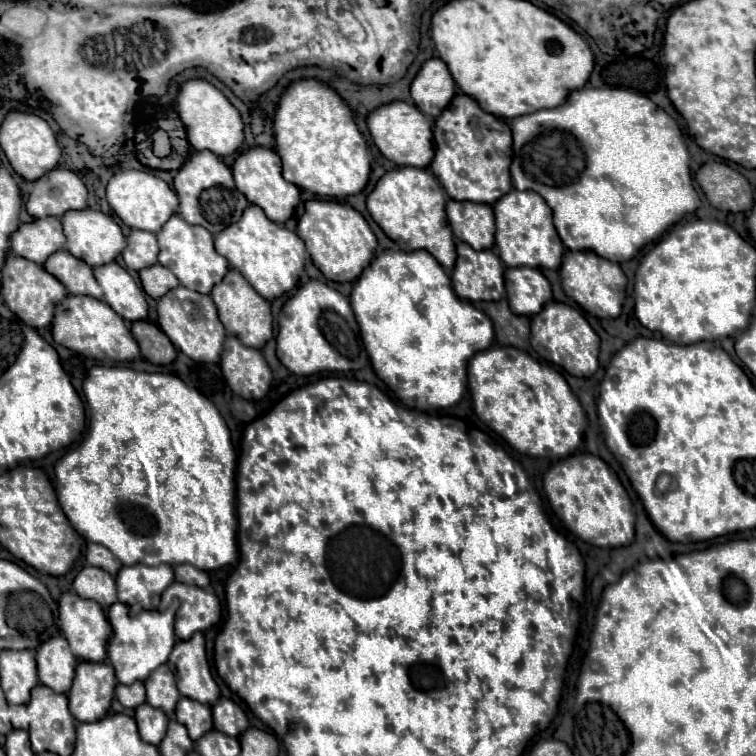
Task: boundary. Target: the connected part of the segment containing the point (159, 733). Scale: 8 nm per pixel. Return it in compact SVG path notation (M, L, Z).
M141 704L135 710L135 722L137 722L141 738L153 746L159 746L159 742L167 734L169 718L165 716L165 712L161 712L149 704Z

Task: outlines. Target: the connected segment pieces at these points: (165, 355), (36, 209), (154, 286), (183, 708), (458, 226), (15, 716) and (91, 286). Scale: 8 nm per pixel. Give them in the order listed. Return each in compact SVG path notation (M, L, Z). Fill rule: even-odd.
M133 322L131 334L137 340L141 354L151 364L171 364L177 356L175 346L165 338L165 334L151 322Z
M55 168L39 178L27 200L27 212L33 218L61 218L67 210L83 208L87 208L87 188L81 178L67 168Z
M155 264L155 266L149 266L149 268L141 270L141 272L139 272L139 278L141 278L143 290L145 290L153 300L165 296L169 290L173 290L173 288L179 286L179 280L171 274L171 270L167 270L167 268L161 266L161 264Z
M181 698L175 708L175 720L181 722L189 730L189 738L197 742L203 734L213 730L211 706L193 702L189 698Z
M447 202L447 218L453 234L473 246L475 250L487 250L495 244L493 208L475 202Z
M9 706L9 712L11 712L11 724L15 728L21 728L21 730L29 728L29 718L27 718L25 706Z
M61 250L57 254L51 254L43 266L51 276L55 276L71 296L91 296L101 300L101 286L97 284L93 276L93 268L85 262L73 258L69 252Z

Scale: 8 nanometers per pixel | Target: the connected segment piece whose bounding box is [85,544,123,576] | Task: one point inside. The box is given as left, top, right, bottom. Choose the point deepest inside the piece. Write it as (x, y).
(97, 556)

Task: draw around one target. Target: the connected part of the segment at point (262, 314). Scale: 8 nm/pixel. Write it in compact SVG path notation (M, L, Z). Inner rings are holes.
M229 270L229 274L223 278L223 282L213 288L211 298L219 310L219 318L225 326L225 330L229 334L237 336L245 346L263 348L265 342L273 338L273 316L271 316L269 302L265 298L261 298L237 270Z

